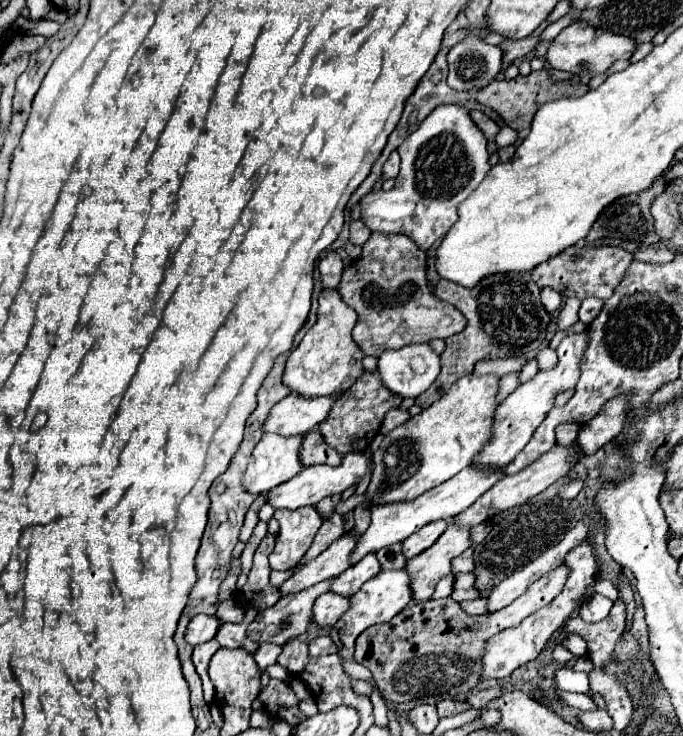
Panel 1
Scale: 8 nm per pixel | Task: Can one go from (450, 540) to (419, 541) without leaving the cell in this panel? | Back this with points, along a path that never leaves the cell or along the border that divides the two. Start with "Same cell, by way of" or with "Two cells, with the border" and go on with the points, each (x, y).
Two cells, with the border (407, 560), (419, 556), (430, 548), (446, 530), (447, 521)

